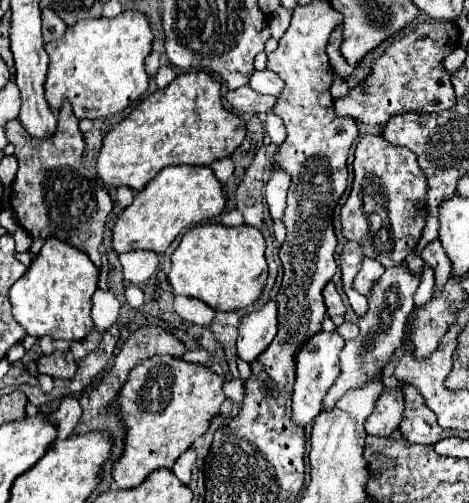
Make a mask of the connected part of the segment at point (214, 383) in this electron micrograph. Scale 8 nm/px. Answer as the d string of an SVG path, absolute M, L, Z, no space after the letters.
M151 357L133 367L115 401L115 413L127 427L123 455L111 469L117 487L137 487L151 471L171 467L175 459L207 431L209 421L219 413L223 399L221 377L205 365L187 363L177 357Z

